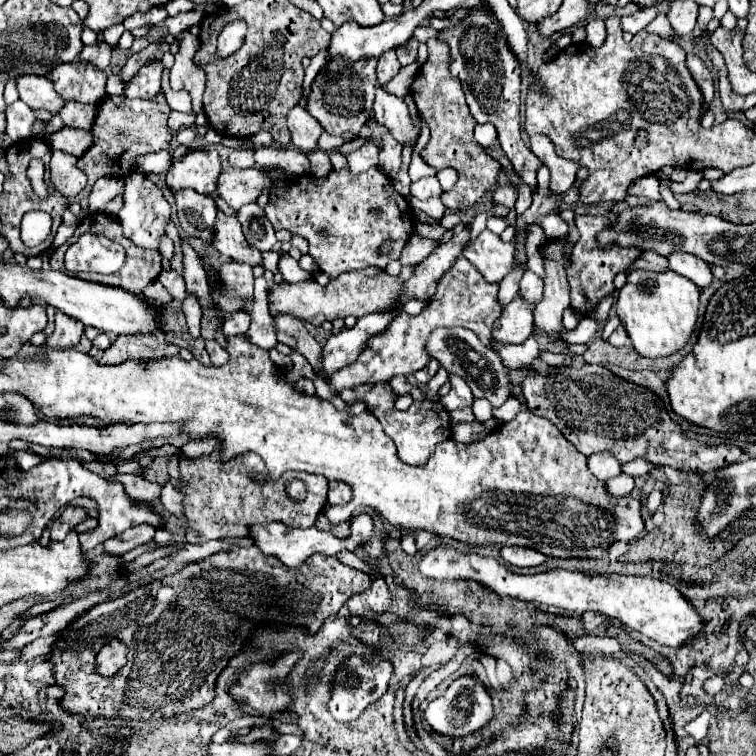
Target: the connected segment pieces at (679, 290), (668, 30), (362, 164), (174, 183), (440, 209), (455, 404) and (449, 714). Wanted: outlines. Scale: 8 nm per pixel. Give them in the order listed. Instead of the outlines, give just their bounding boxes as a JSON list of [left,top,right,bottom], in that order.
[[616,269,700,357],[646,13,676,41],[346,143,378,175],[166,149,222,193],[410,197,446,219],[440,373,472,411],[426,677,492,737]]

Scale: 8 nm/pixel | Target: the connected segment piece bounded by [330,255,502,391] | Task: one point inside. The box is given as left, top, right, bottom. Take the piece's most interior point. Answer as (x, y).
(463, 298)

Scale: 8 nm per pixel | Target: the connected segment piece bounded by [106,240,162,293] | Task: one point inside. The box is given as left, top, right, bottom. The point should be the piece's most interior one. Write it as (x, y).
(142, 266)

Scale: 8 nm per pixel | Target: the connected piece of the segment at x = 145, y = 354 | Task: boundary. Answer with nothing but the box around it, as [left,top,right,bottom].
[100,335,170,363]

